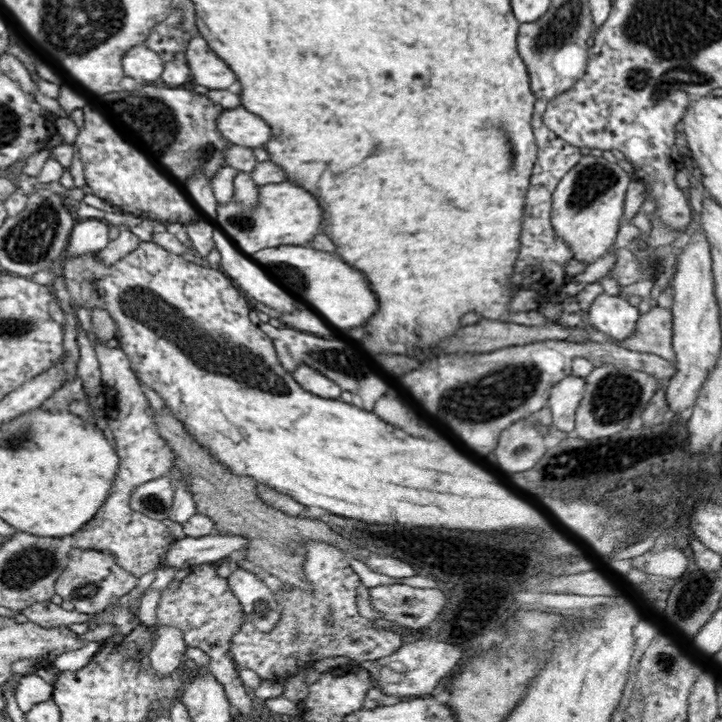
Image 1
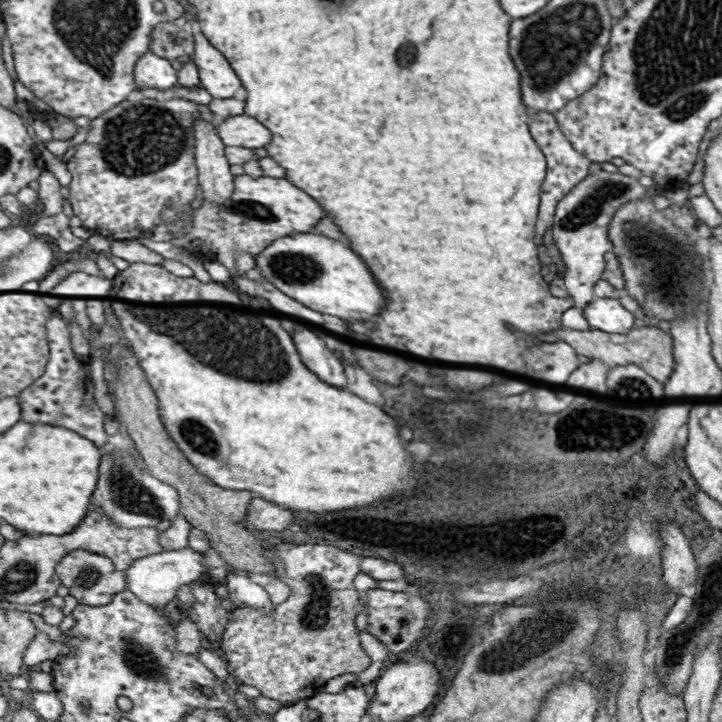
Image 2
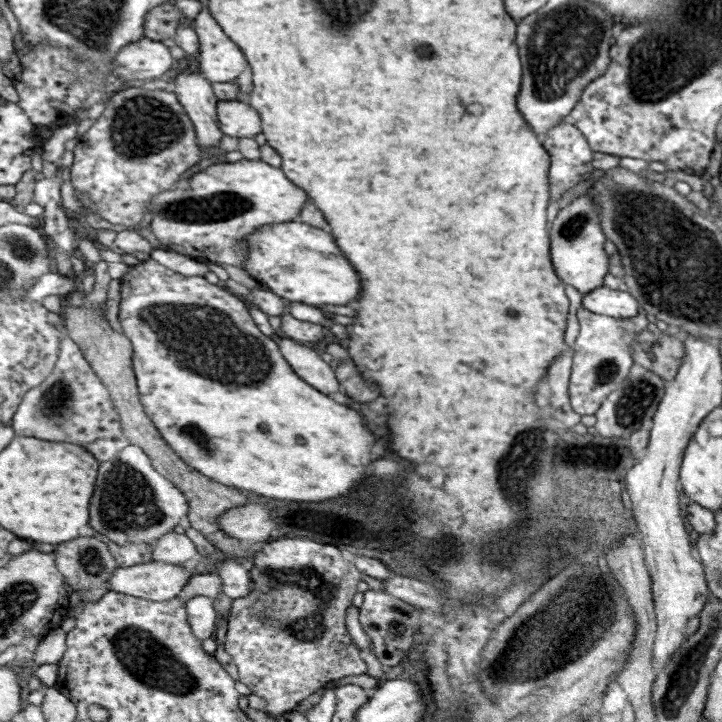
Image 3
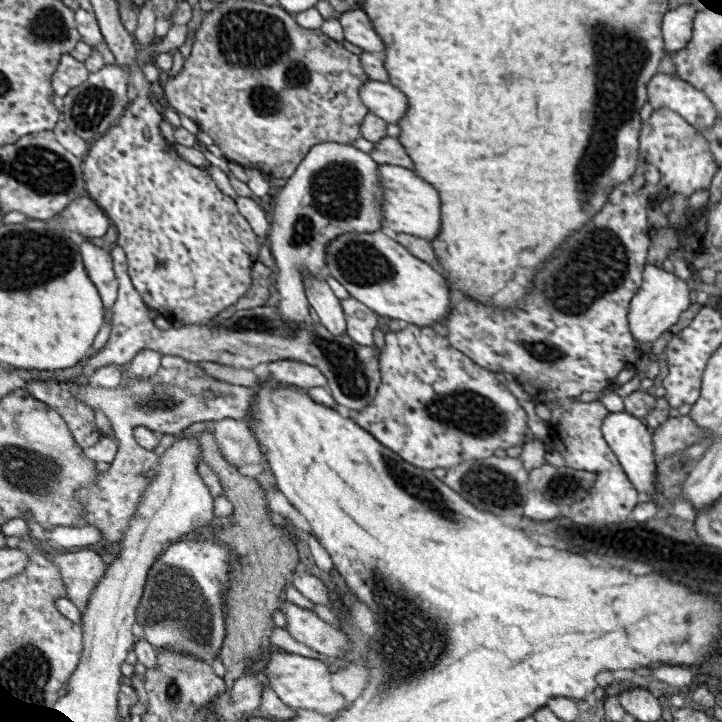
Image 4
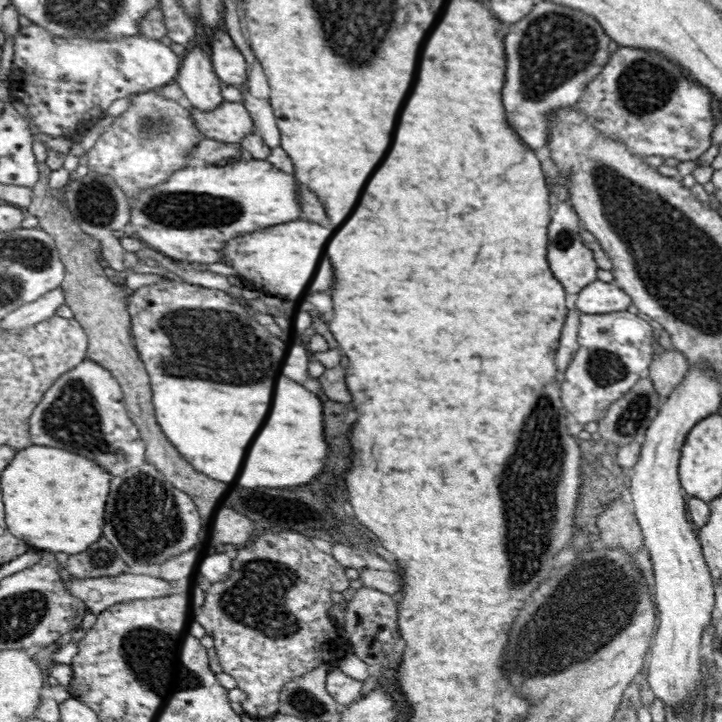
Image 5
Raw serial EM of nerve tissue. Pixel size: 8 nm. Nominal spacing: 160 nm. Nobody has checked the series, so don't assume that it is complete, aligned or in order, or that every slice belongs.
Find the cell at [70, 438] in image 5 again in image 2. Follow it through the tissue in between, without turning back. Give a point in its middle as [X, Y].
[63, 396]

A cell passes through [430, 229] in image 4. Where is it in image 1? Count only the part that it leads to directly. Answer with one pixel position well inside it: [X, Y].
[284, 215]

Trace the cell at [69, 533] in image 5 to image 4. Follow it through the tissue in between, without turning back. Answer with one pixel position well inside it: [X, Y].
[28, 301]

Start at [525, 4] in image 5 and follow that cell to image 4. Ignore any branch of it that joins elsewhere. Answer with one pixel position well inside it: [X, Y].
[694, 106]

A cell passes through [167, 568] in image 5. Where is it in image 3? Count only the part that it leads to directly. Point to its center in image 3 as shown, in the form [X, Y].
[175, 548]

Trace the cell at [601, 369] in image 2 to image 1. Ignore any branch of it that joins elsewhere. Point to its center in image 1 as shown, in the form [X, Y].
[565, 395]

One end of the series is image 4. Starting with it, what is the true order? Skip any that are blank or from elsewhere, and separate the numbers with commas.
4, 1, 2, 3, 5

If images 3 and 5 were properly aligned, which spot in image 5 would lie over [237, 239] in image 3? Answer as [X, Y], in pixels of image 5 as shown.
[248, 244]

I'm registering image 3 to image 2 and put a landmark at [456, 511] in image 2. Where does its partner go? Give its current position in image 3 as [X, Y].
[451, 523]

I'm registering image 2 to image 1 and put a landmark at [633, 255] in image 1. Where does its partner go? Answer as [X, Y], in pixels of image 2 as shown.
[629, 260]

